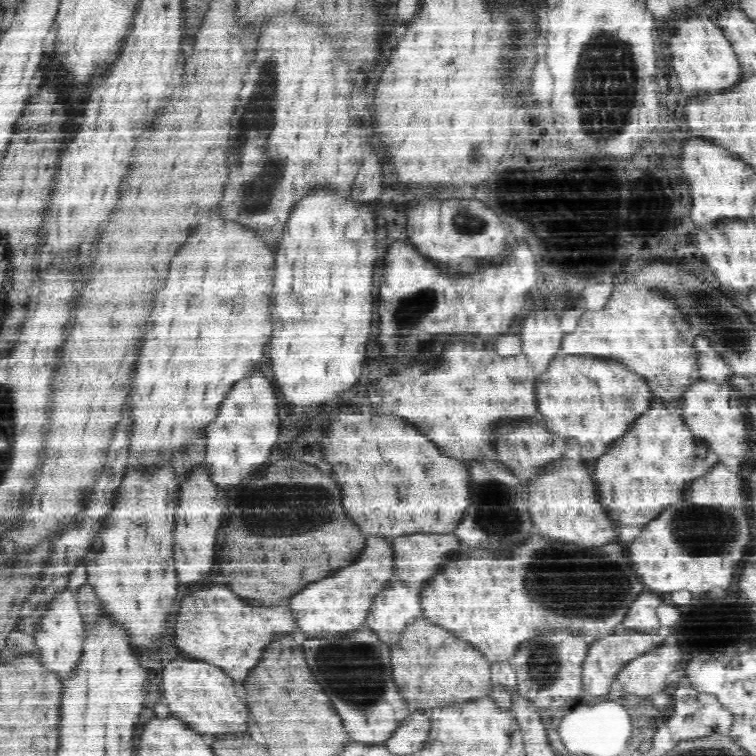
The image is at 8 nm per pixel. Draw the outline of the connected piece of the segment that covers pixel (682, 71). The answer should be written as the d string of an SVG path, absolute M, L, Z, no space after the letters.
M688 16L680 20L674 30L674 34L667 37L664 42L670 44L674 58L672 66L678 74L682 92L686 96L698 98L726 94L747 76L732 43L717 22L706 16Z

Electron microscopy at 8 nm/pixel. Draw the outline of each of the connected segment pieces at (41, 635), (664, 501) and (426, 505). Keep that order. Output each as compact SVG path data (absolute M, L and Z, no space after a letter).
M68 591L59 594L56 602L52 602L50 612L40 621L40 630L36 633L35 642L40 648L42 662L48 670L52 670L60 682L75 677L76 670L80 668L83 660L84 643L89 632L85 628L83 618L79 612L77 598Z
M661 401L652 403L652 410L645 412L634 426L628 430L628 434L619 438L620 442L614 444L596 460L593 480L595 481L599 501L608 510L609 516L618 520L622 526L628 524L648 524L667 508L684 500L686 491L689 490L695 478L706 474L714 464L718 463L718 455L705 447L702 440L696 437L689 426L684 424L682 416L666 410Z
M344 410L342 414L332 416L332 418L334 418L334 422L330 426L330 434L322 442L324 444L324 454L326 454L328 462L336 464L334 472L338 474L336 478L338 478L342 490L344 490L344 506L348 506L348 514L352 514L352 520L360 526L362 532L370 534L370 537L388 538L390 536L394 539L402 537L404 534L420 534L420 532L424 532L424 534L452 534L458 528L458 524L463 522L467 516L467 510L474 505L474 474L471 473L471 467L467 462L444 456L432 440L428 440L420 430L416 430L412 426L406 426L400 418L388 418L388 416L384 416L384 418L376 418L376 416L366 418L366 416L362 416L358 412L350 412L350 410Z

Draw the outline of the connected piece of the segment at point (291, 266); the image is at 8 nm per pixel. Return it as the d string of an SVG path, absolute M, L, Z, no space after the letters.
M314 194L312 198L306 198L296 206L292 212L292 218L284 230L284 236L280 240L280 250L276 252L276 268L274 268L274 292L272 292L272 370L276 386L280 388L280 394L284 402L290 408L290 414L296 418L314 418L322 414L324 406L338 398L342 392L350 390L354 384L358 384L362 370L364 370L364 358L366 358L366 348L368 348L368 336L372 328L372 310L374 310L374 298L372 298L372 268L376 260L376 244L374 244L374 220L370 214L370 208L358 206L352 200L348 202L336 202L330 194Z

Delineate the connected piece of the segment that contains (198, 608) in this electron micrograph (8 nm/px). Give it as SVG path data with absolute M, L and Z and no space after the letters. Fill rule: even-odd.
M210 586L188 598L184 598L178 622L176 622L176 644L188 658L198 658L224 666L222 670L234 680L246 680L260 664L260 658L270 642L280 636L290 636L298 630L296 614L286 608L262 608L250 606L238 598L230 586ZM224 650L224 652L222 652Z

